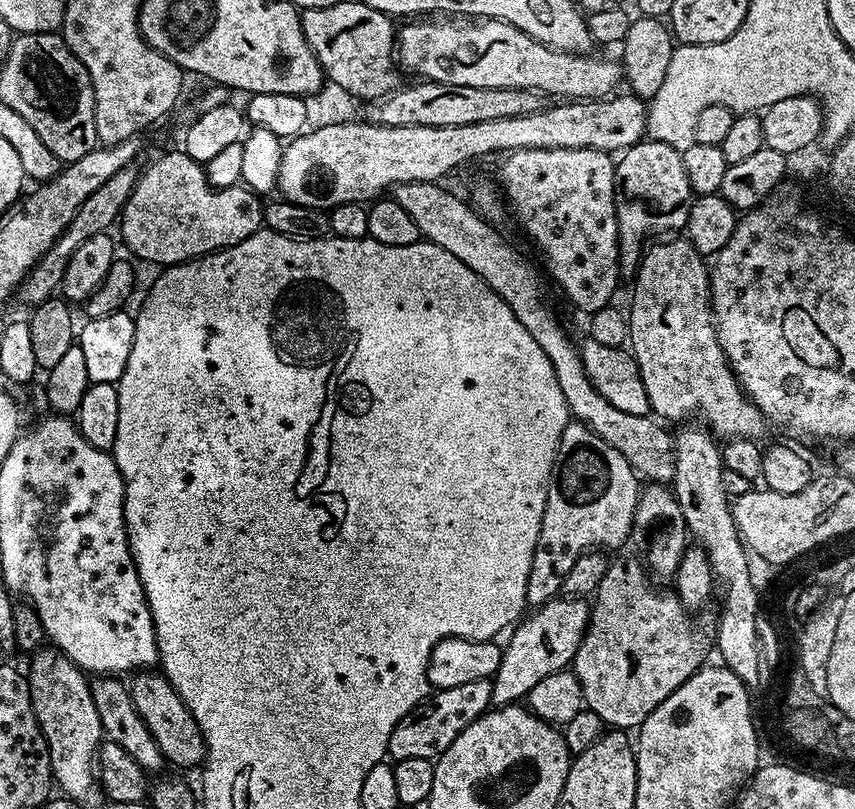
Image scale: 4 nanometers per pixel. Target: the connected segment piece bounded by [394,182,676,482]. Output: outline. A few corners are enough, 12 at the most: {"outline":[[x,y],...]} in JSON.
{"outline":[[436,182],[394,198],[542,346],[569,413],[637,477],[671,481],[673,433],[598,394],[539,274]]}

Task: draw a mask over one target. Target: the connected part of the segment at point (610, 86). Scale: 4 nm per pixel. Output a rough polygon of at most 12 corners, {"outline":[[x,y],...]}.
{"outline":[[501,20],[408,22],[398,64],[450,86],[608,98],[622,68]]}

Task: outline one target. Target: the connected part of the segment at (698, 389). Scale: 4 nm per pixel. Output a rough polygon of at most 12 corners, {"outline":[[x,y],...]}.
{"outline":[[686,238],[640,257],[630,355],[661,421],[770,429],[724,357],[709,261]]}

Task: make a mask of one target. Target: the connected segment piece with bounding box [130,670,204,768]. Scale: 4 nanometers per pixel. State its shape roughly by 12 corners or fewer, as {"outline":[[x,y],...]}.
{"outline":[[156,670],[131,677],[132,701],[169,765],[203,765],[204,739]]}

